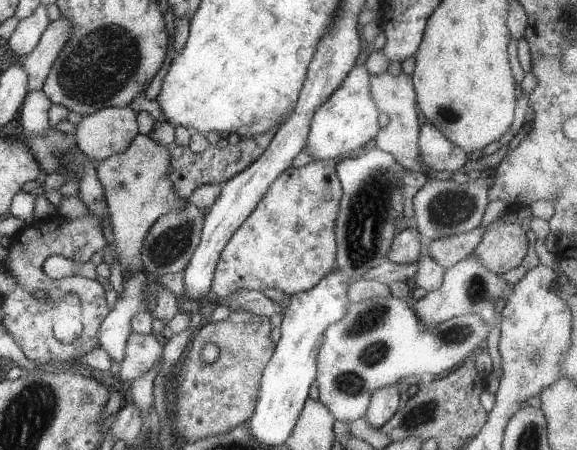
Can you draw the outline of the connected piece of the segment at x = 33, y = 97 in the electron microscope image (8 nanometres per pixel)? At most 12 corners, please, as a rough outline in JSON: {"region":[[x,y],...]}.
{"region":[[41,90],[28,91],[19,113],[26,134],[51,129],[51,105]]}

